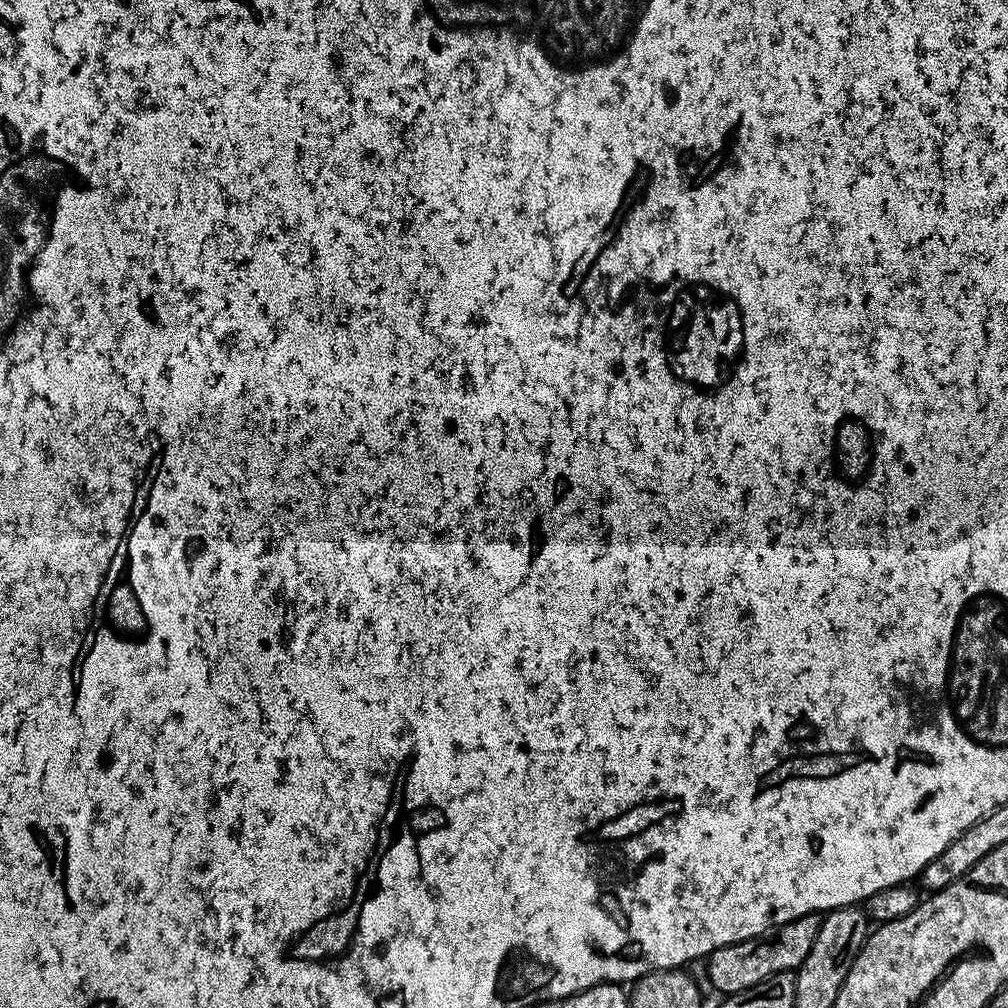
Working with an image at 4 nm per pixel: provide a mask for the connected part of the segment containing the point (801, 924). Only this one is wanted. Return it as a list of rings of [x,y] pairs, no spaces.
[[[811,912],[802,918],[794,918],[790,922],[780,924],[777,928],[770,928],[754,938],[715,948],[706,958],[709,982],[720,994],[731,994],[746,990],[779,972],[795,973],[796,969],[802,966],[802,962],[806,962],[806,954],[810,954],[814,938],[818,938],[820,921],[821,917]]]

